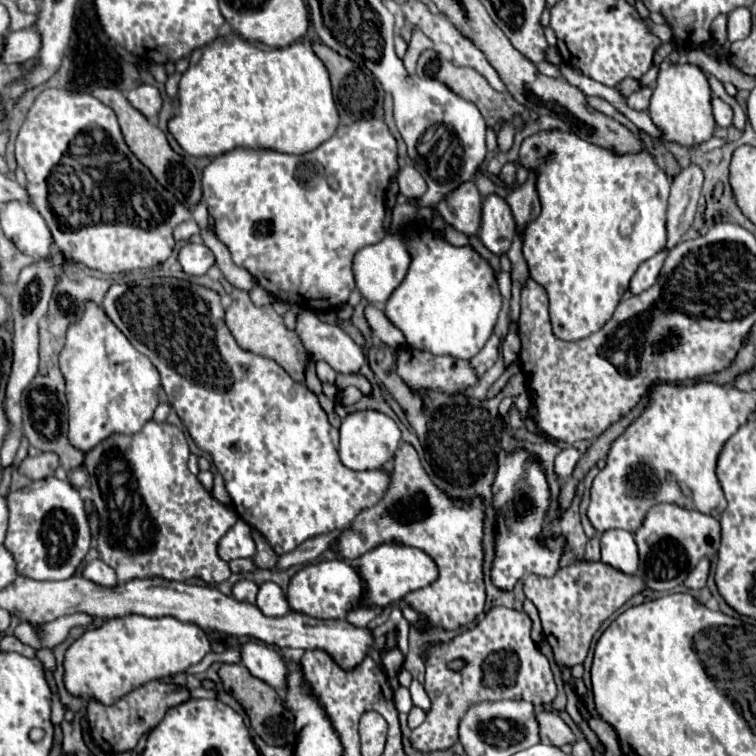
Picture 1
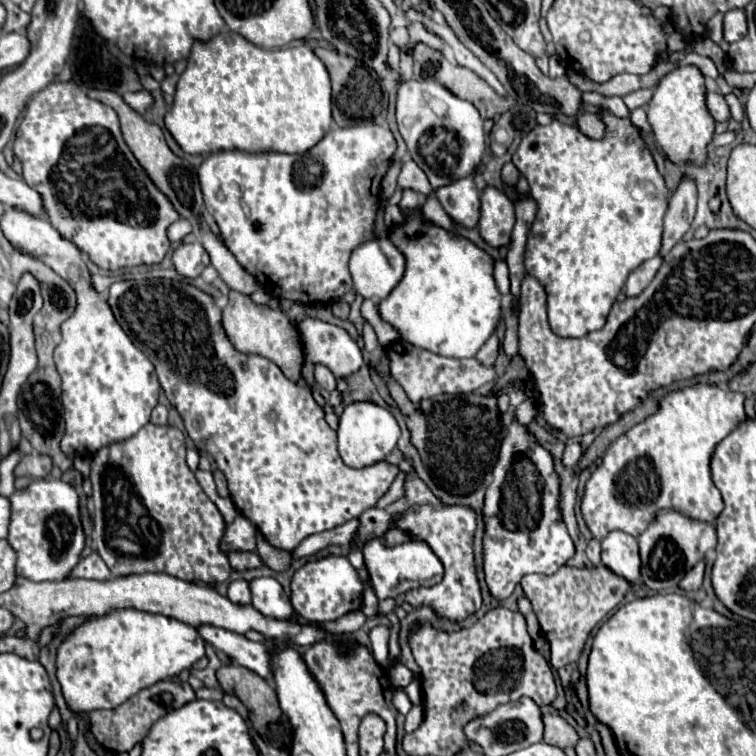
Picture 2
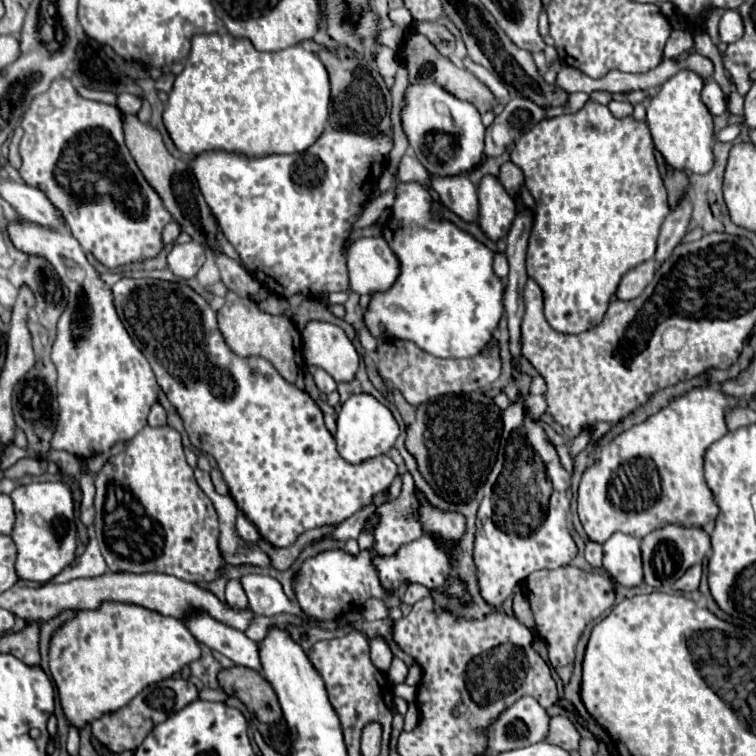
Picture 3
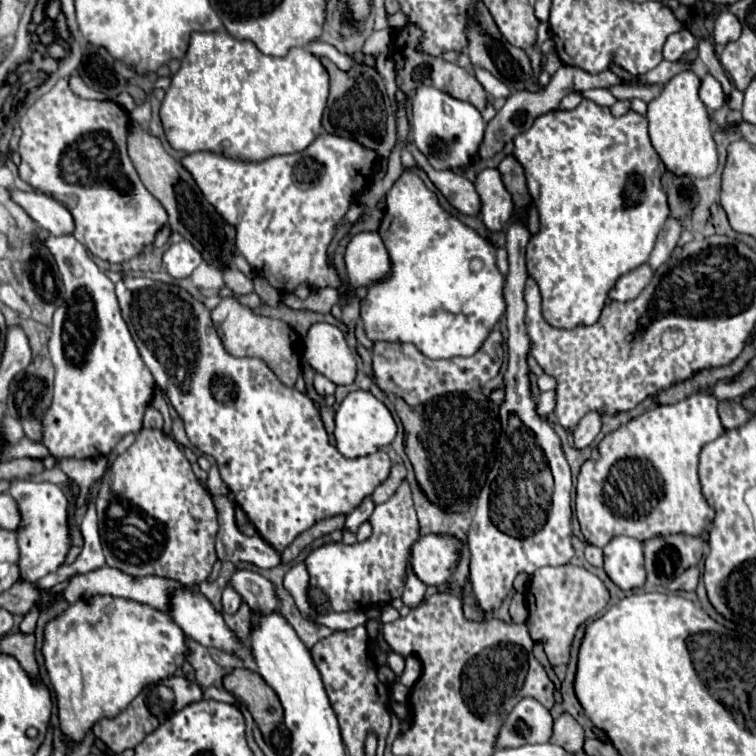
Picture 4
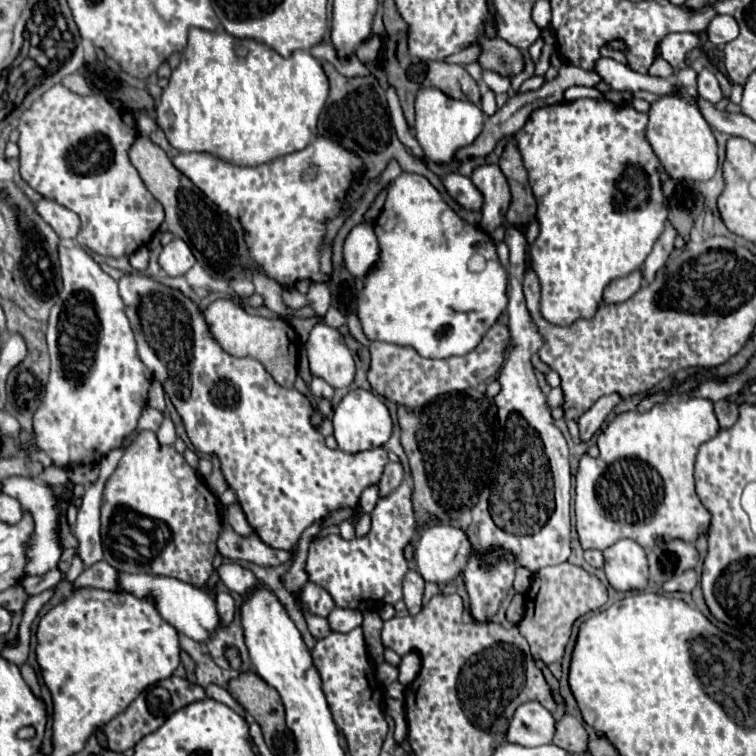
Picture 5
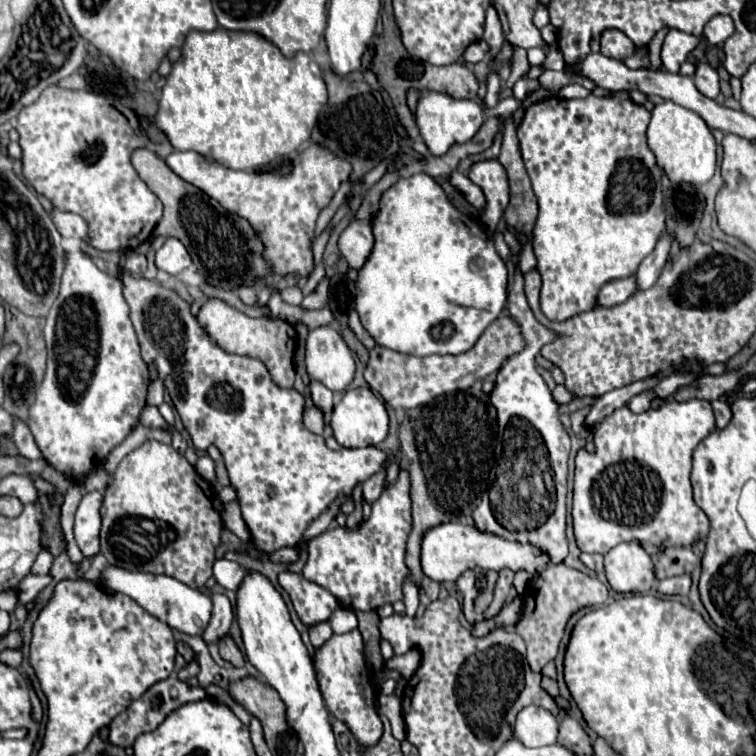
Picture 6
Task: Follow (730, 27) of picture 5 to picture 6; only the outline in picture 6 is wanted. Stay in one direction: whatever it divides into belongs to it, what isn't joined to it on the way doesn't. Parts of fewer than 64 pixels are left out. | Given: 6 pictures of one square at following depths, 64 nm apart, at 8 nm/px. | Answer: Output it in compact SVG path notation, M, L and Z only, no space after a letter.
M714 16L704 28L704 36L710 44L722 44L734 34L734 30L734 20L730 16Z

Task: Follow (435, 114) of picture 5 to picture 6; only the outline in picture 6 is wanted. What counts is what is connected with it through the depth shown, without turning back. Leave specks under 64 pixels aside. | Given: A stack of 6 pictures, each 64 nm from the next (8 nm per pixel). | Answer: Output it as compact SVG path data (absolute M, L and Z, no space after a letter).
M422 92L418 106L416 106L416 124L420 130L420 138L428 146L432 156L444 156L454 144L458 142L468 142L476 136L480 126L484 124L486 116L480 106L480 102L474 100L456 100L448 94L440 92Z

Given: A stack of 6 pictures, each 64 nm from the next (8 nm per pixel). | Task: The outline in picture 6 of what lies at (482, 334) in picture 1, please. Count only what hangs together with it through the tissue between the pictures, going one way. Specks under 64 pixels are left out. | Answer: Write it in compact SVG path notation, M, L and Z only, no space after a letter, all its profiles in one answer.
M412 174L408 178L396 180L396 184L384 192L380 200L380 210L372 220L372 230L374 230L374 250L368 258L368 262L362 266L358 272L358 292L356 292L356 312L360 314L360 322L366 328L366 332L376 340L378 346L392 348L396 352L404 354L414 354L414 356L430 356L430 354L462 354L468 352L476 340L482 336L482 332L496 320L506 304L506 288L508 288L508 270L504 260L496 254L492 238L468 216L458 212L450 200L446 198L444 190L428 176L428 174Z

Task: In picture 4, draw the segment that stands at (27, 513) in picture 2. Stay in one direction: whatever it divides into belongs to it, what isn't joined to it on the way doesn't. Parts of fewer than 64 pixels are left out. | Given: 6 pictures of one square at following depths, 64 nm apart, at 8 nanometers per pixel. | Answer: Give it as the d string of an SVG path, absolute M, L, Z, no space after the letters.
M12 482L8 494L16 500L20 510L20 526L16 530L20 548L20 576L28 582L44 578L48 572L56 572L68 556L70 534L68 534L68 498L64 490L52 482Z

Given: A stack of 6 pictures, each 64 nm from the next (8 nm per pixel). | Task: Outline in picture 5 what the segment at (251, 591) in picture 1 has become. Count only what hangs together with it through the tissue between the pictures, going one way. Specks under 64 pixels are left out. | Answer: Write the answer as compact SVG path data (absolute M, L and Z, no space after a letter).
M218 592L216 608L218 608L218 614L220 614L220 624L222 626L230 624L232 618L234 618L234 612L236 612L236 602L230 596L230 592Z

